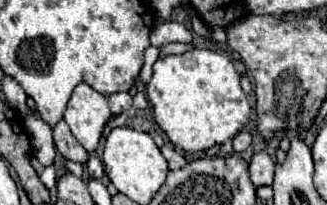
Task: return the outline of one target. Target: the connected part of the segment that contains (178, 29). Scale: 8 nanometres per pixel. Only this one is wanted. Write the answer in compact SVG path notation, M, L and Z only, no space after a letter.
M169 21L169 23L163 23L163 25L155 25L149 39L151 39L151 45L155 45L155 47L161 47L161 45L167 45L167 43L173 43L173 41L193 43L191 31L185 29L185 25L175 23L175 21Z

